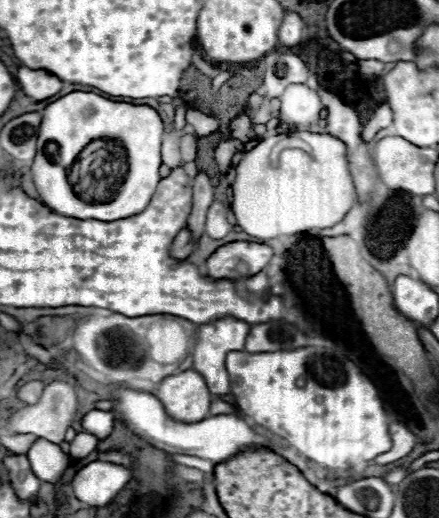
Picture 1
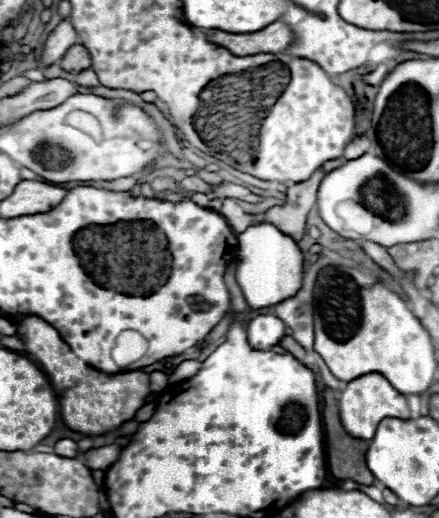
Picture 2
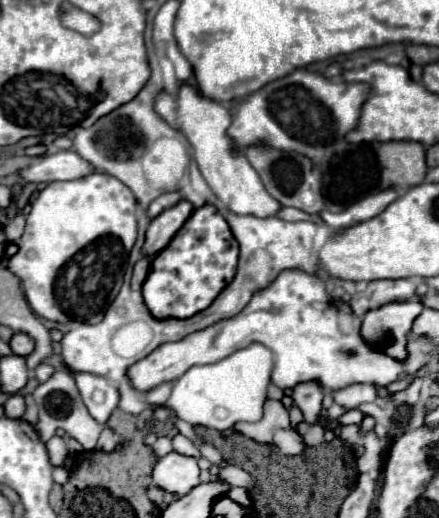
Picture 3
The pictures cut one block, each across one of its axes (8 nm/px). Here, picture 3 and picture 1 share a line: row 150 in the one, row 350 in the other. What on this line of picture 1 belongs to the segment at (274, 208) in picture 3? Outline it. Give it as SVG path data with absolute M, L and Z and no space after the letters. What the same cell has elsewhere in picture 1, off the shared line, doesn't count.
M230 318L204 324L196 332L196 348L192 352L194 370L204 376L204 380L206 380L206 384L208 384L212 394L218 394L218 396L230 394L230 380L228 380L228 372L226 372L224 360L226 360L228 352L244 350L244 342L246 342L248 332L250 332L250 324L242 324L242 320L230 320Z

